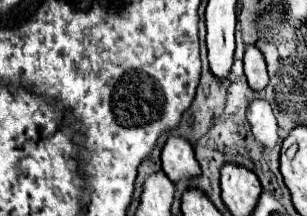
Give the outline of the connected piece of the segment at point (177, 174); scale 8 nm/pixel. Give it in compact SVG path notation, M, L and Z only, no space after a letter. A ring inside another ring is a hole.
M170 136L162 148L162 170L172 182L198 176L200 166L194 158L192 144L182 136Z

